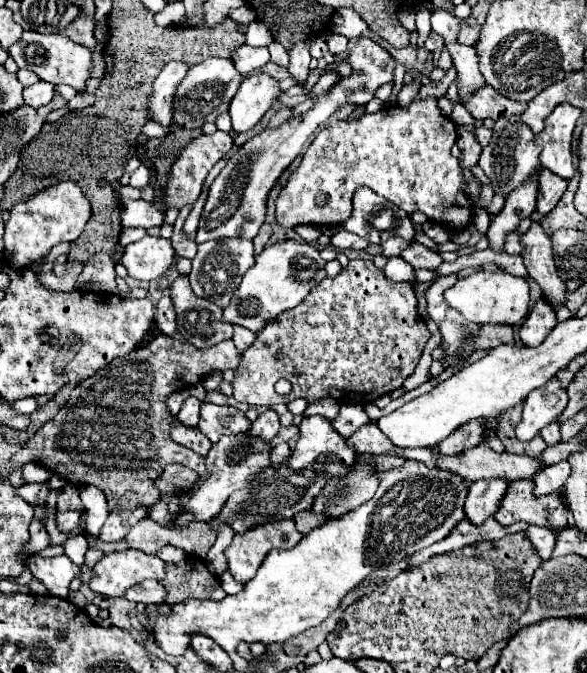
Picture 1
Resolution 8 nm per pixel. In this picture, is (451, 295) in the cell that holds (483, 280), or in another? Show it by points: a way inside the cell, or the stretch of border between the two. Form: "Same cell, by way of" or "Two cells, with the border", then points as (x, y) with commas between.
Same cell, by way of (467, 288)

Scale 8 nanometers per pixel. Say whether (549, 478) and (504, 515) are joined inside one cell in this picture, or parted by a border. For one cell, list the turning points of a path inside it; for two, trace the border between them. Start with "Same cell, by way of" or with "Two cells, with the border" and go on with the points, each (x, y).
Two cells, with the border (532, 479), (532, 481), (534, 482), (533, 494), (536, 497), (546, 496), (547, 494), (554, 494), (555, 492), (561, 492)

